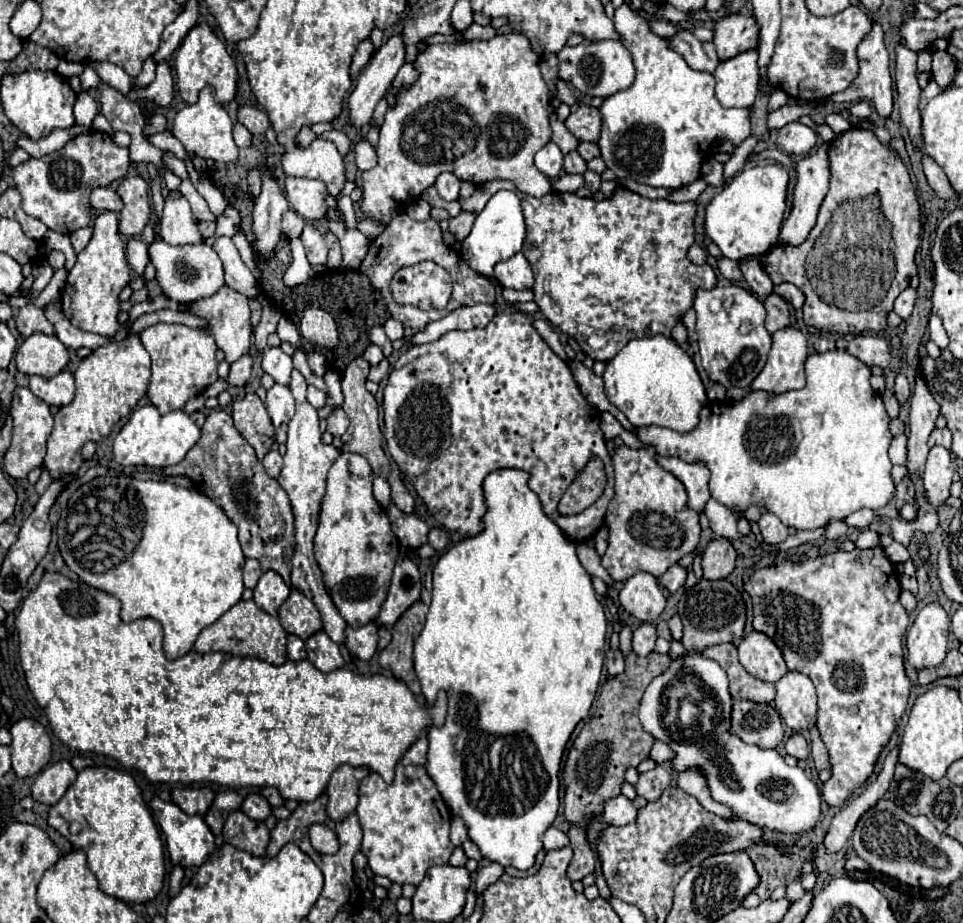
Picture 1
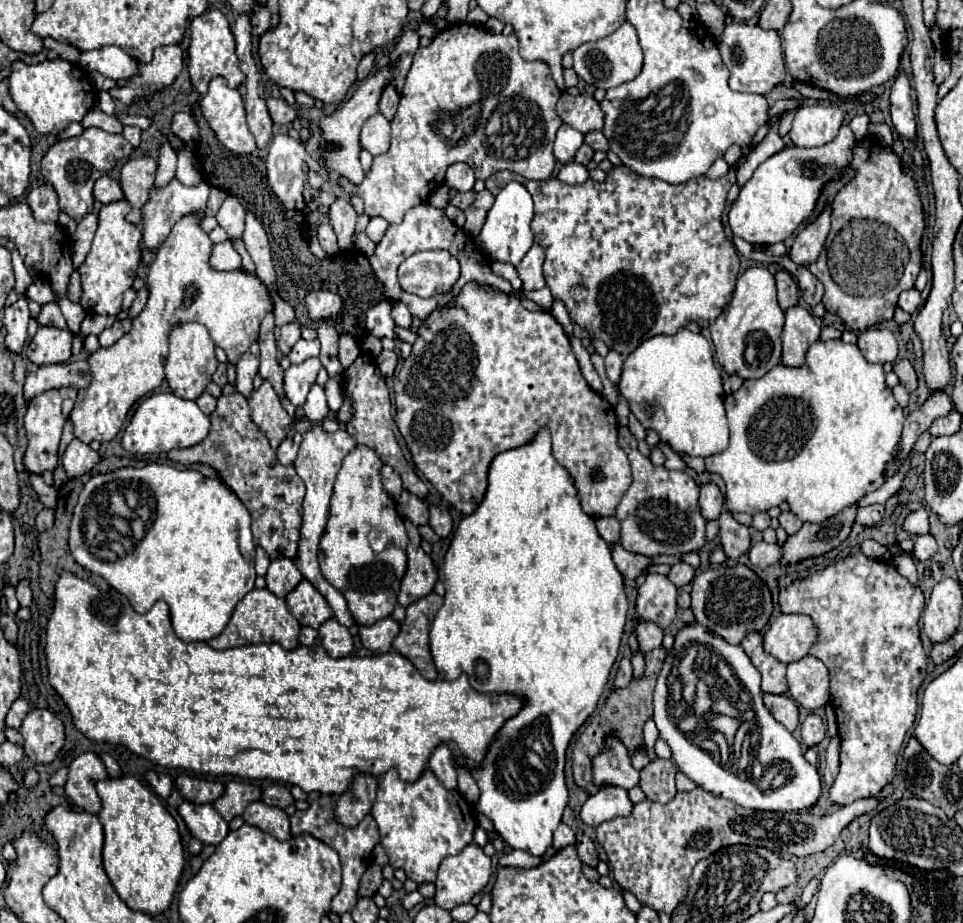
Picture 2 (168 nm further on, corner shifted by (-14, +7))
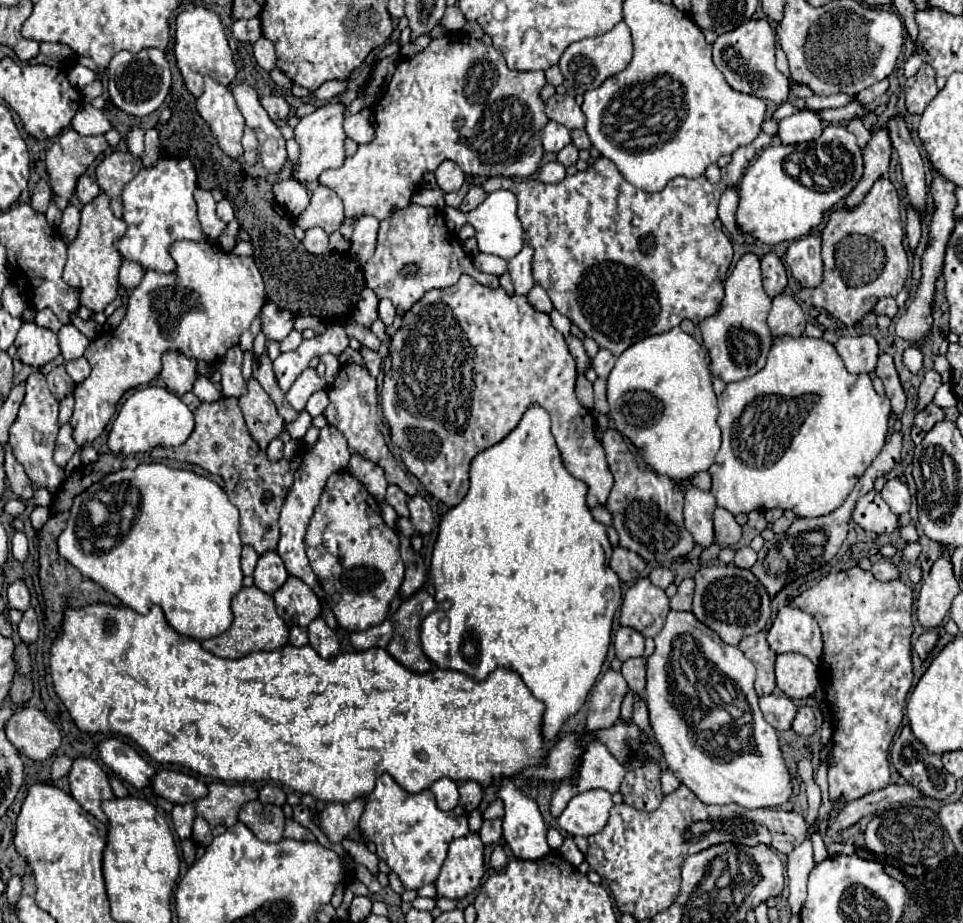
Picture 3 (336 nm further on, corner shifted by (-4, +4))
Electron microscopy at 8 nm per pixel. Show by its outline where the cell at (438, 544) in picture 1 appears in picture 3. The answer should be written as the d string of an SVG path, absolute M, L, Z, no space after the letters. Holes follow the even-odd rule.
M415 494L409 498L407 506L409 506L409 520L413 522L415 530L419 534L429 534L433 528L433 512L431 512L427 500L423 496Z

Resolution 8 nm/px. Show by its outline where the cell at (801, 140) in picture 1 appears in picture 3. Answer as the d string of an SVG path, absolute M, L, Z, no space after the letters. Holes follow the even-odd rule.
M801 110L779 122L779 138L783 144L799 144L817 140L823 132L823 122L811 110Z

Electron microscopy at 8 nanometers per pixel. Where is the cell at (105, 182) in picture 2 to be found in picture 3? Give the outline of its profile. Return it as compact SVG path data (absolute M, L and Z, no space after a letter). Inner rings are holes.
M81 176L81 178L77 180L75 194L77 194L77 198L81 200L81 204L91 202L99 192L101 192L101 190L99 190L99 186L97 186L97 184L95 184L95 180L91 180L89 176Z

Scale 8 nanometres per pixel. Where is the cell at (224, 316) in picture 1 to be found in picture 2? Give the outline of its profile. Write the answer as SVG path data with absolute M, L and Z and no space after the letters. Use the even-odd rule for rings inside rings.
M203 213L183 215L183 219L175 223L165 243L157 249L153 265L149 267L149 301L133 319L131 331L115 345L97 349L89 355L93 381L87 389L79 391L75 407L69 415L79 441L111 441L119 433L135 401L149 395L163 383L167 335L173 325L183 321L197 321L205 325L215 345L225 349L231 363L237 363L247 347L259 337L263 315L273 309L267 289L259 277L251 277L243 271L221 273L209 267L207 259L213 243L201 229L203 217Z

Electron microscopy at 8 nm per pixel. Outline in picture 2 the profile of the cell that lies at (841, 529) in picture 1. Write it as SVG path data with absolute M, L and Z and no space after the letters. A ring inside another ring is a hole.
M869 505L869 507L863 507L857 511L857 517L855 517L855 523L857 525L875 525L883 519L885 515L885 509L883 505Z

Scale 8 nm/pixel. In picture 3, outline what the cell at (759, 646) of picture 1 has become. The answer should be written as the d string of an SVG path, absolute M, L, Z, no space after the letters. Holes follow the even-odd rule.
M783 606L773 620L773 626L767 634L767 642L773 652L799 652L807 656L813 664L819 664L823 654L821 630L817 620L793 606Z

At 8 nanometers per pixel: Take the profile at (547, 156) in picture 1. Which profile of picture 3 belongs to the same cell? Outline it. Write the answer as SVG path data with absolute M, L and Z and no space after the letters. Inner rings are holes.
M549 120L545 130L543 130L543 148L547 152L555 152L557 154L569 142L571 142L571 132L565 126Z

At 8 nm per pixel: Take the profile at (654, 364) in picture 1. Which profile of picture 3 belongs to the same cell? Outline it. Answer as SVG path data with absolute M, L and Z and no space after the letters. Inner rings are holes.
M679 326L635 342L617 358L607 378L607 402L611 406L609 418L615 428L639 448L639 454L653 472L669 476L677 488L681 488L685 480L691 482L693 474L709 470L715 462L715 454L721 446L721 430L717 426L719 408L711 384L707 350Z

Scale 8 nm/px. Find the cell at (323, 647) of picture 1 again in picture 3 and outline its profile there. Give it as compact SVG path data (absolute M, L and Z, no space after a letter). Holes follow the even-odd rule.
M319 616L315 618L309 626L309 644L317 650L317 654L321 658L331 658L339 654L339 640L335 636L335 632L325 624L325 620Z

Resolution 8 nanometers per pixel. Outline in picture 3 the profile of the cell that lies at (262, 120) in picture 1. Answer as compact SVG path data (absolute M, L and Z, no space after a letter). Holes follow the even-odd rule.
M263 96L261 104L263 104L263 108L267 110L267 114L271 116L273 122L285 120L287 114L289 114L289 104L281 96Z

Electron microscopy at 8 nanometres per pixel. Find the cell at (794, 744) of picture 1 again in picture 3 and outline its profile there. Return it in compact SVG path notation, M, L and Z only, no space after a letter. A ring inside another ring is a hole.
M809 706L799 708L799 712L793 720L793 730L801 736L811 736L815 732L815 714Z

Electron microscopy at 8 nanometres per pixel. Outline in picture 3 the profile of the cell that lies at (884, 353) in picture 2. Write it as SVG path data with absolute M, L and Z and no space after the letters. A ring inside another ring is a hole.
M855 336L855 338L839 338L835 342L835 350L845 362L845 368L851 374L873 372L879 356L879 346L873 336Z

